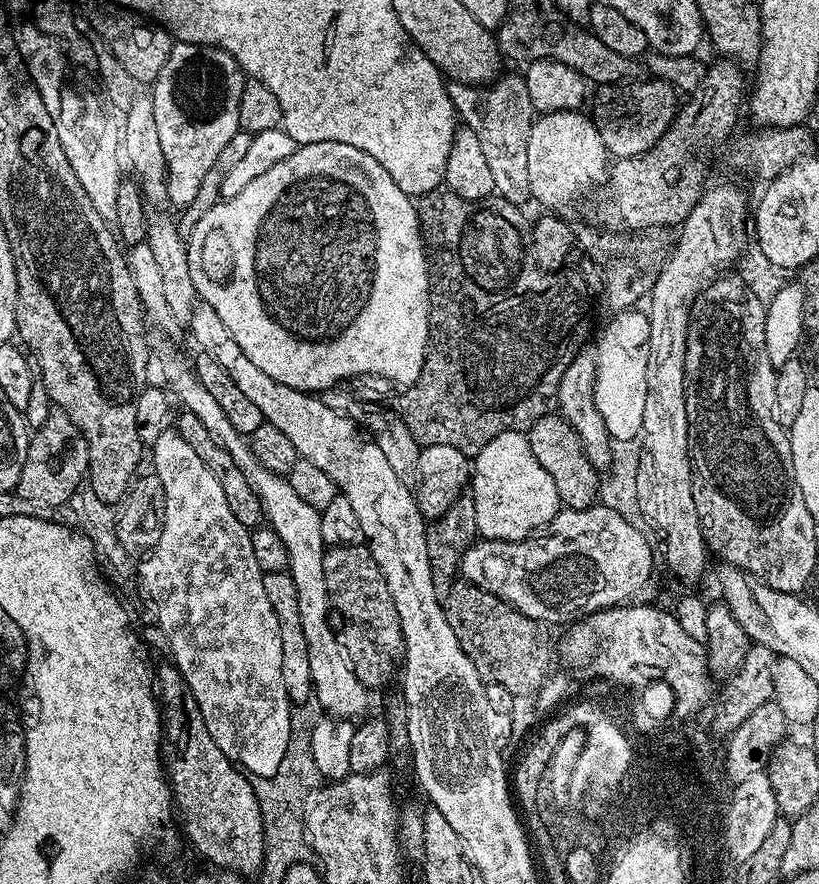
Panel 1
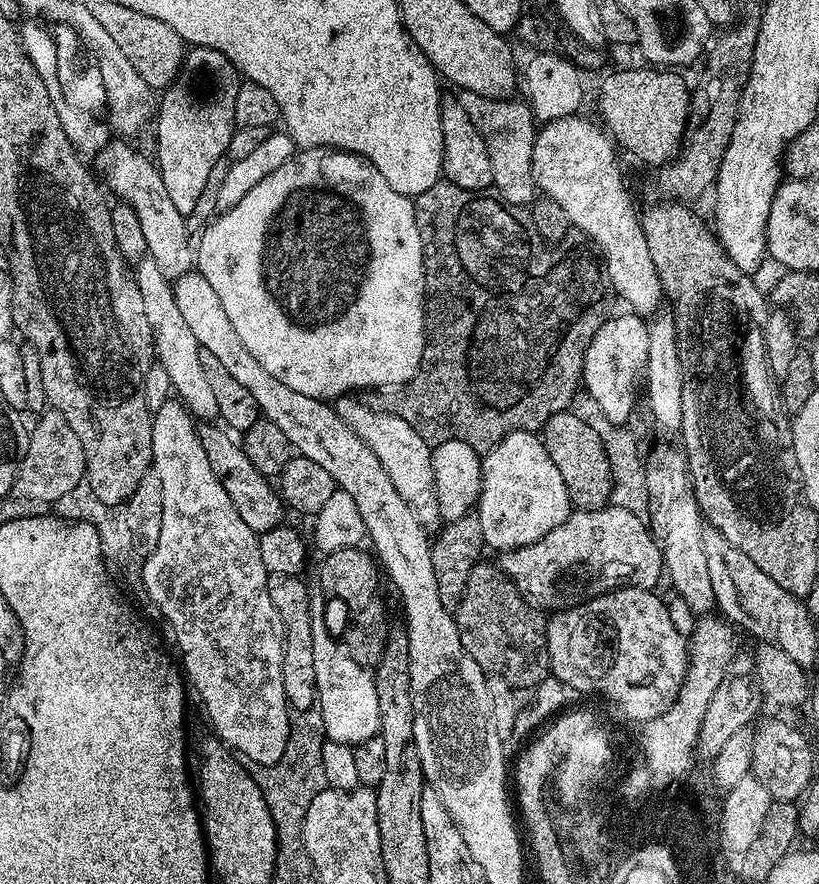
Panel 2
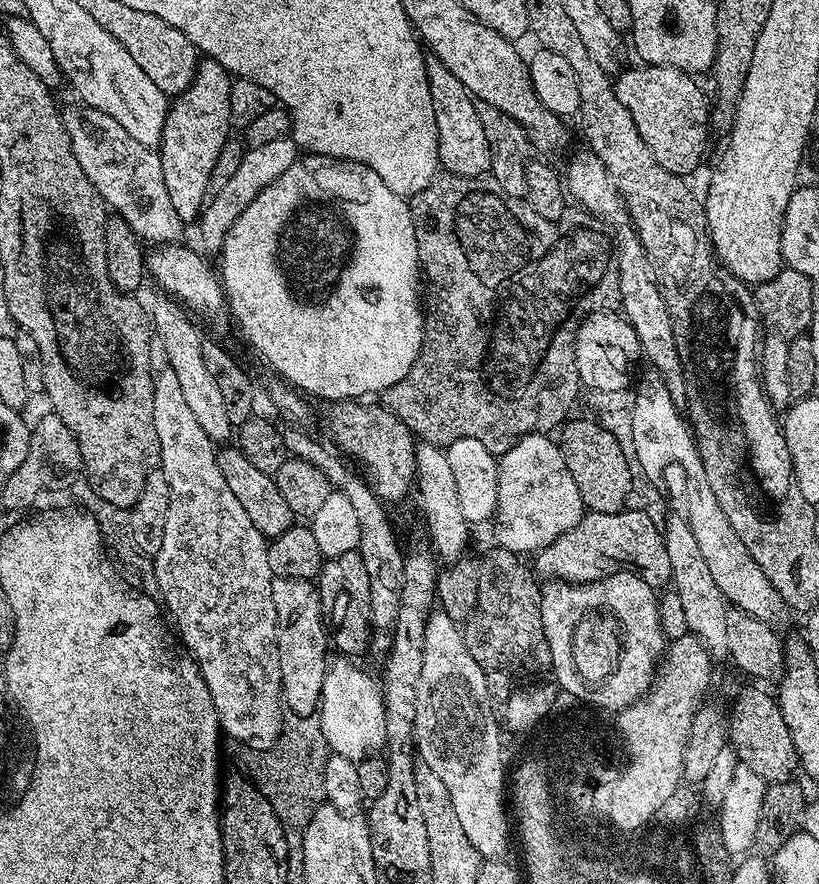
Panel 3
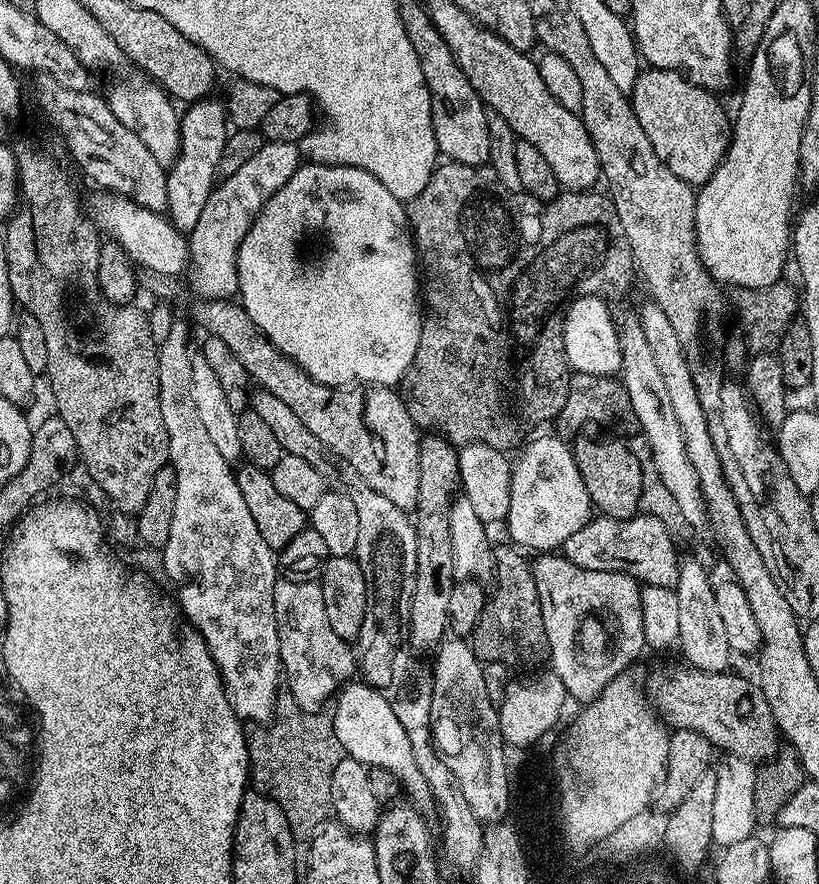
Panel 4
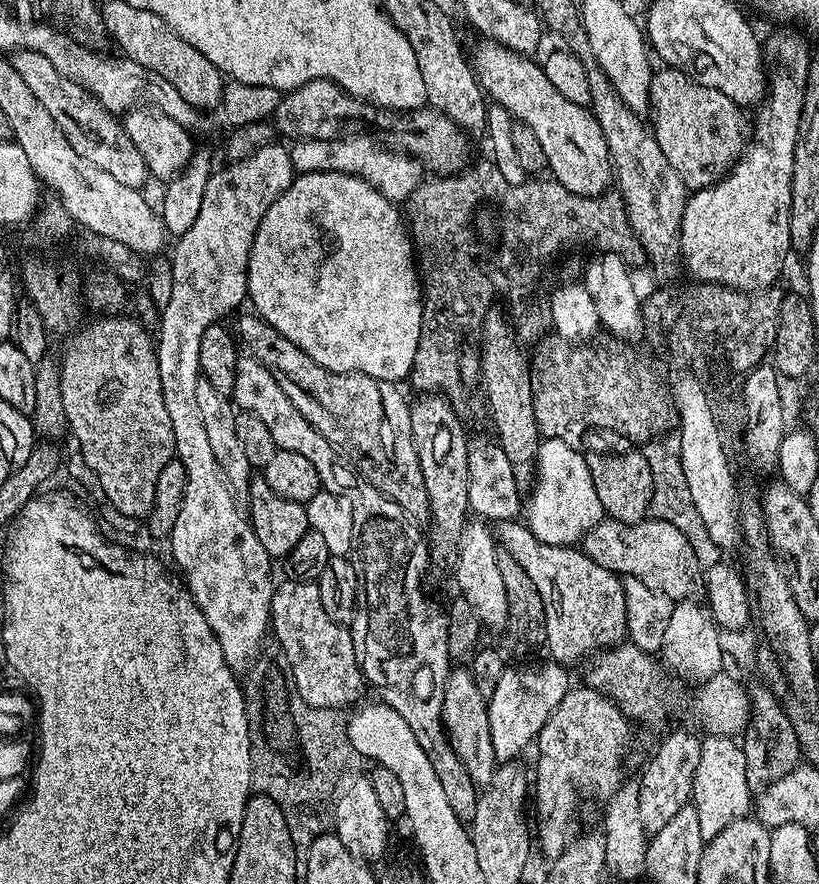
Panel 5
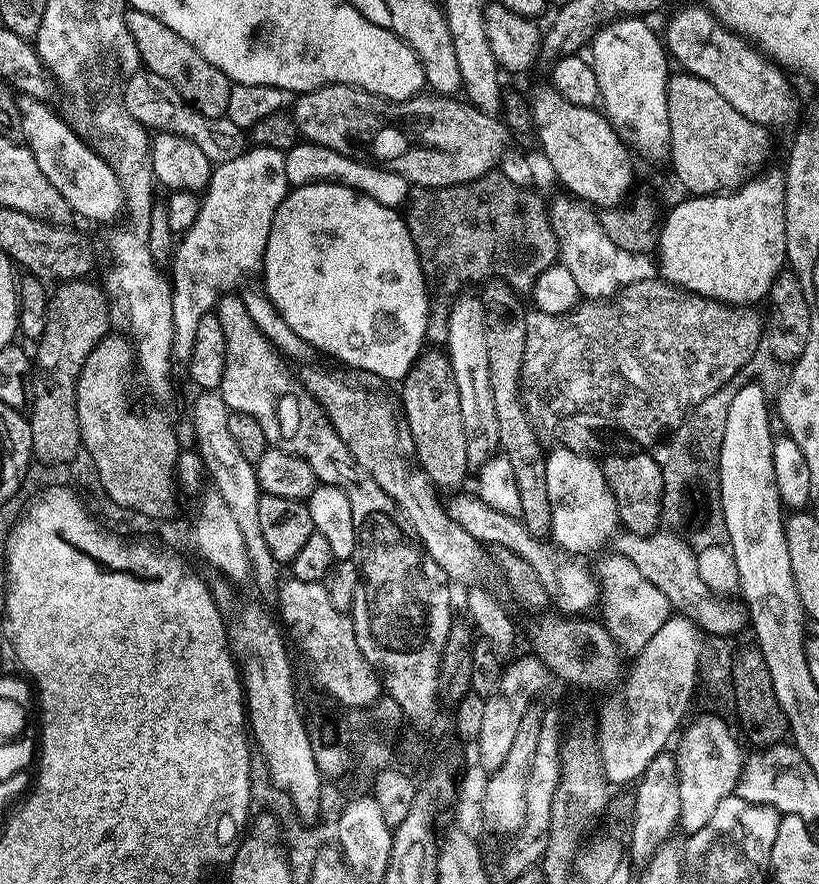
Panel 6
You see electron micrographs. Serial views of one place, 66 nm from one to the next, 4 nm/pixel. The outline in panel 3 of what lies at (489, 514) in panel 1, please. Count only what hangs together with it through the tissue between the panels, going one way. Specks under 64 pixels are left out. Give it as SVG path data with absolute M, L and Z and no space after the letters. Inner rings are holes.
M531 432L512 444L498 460L497 504L492 532L499 547L517 554L535 554L554 542L586 515L586 509L566 470L557 441L543 432Z

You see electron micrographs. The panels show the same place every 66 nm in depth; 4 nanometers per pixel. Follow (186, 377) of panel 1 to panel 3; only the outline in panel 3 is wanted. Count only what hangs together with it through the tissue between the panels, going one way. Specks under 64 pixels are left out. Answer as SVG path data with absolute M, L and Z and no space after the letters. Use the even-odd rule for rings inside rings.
M336 659L329 663L328 673L322 682L318 709L322 734L326 734L326 742L335 755L359 762L366 756L379 753L385 747L384 697L380 695L379 683L375 679L371 680L362 669L355 668L351 659Z

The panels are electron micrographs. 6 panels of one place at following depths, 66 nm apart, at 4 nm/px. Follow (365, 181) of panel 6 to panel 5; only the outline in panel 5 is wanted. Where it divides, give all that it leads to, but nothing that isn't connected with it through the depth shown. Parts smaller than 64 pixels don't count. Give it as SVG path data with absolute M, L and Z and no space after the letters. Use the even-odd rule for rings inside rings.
M360 136L357 140L301 140L291 145L292 167L302 172L341 172L361 176L374 190L393 202L407 201L422 182L422 169L411 156L399 151L379 148L372 140ZM388 151L388 152L387 152Z

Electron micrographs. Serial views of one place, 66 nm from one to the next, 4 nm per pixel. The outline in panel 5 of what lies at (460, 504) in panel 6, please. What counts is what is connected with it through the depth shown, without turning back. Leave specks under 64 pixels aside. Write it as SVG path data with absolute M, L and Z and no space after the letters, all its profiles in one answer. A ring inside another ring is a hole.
M519 519L499 521L498 528L498 544L503 551L510 554L510 558L514 558L514 562L518 562L518 566L522 566L522 570L526 570L526 574L530 574L530 582L534 582L534 586L538 590L538 594L542 594L542 606L544 607L544 640L548 644L548 652L553 661L557 664L571 666L576 664L580 659L591 657L593 654L599 653L601 650L611 650L621 643L628 635L628 619L626 618L626 594L624 593L623 579L617 573L606 570L606 566L598 566L598 562L594 562L587 554L576 546L565 546L563 544L547 544L538 538L534 538L534 534L528 529L525 523Z

